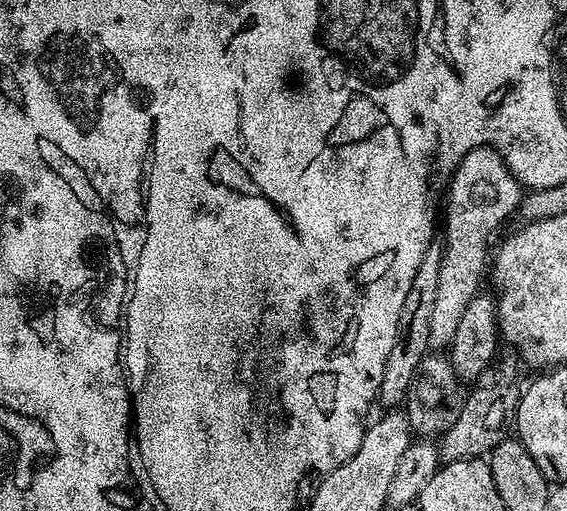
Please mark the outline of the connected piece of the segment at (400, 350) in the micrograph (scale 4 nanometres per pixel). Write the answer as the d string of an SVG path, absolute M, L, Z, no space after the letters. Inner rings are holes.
M434 240L428 245L426 256L422 256L422 264L418 264L418 272L414 272L414 280L410 283L410 292L406 292L406 300L402 300L402 316L398 316L399 336L390 350L390 355L386 358L382 384L379 385L377 394L377 403L382 404L383 409L394 410L407 401L414 372L429 351L430 316L434 313L434 300L438 292L438 272L442 268L443 255L444 247L439 241Z

